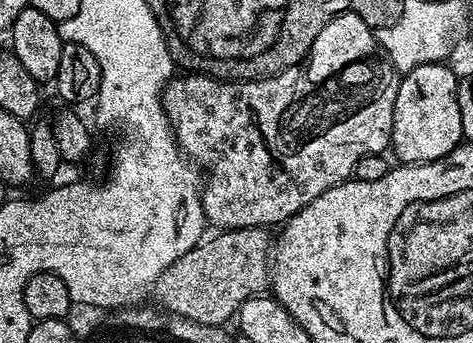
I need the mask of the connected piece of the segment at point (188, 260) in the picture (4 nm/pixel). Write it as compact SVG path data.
M230 228L202 239L190 252L183 254L159 277L155 285L157 300L166 313L182 315L195 322L225 326L236 317L247 298L260 296L271 284L271 236L263 228Z

